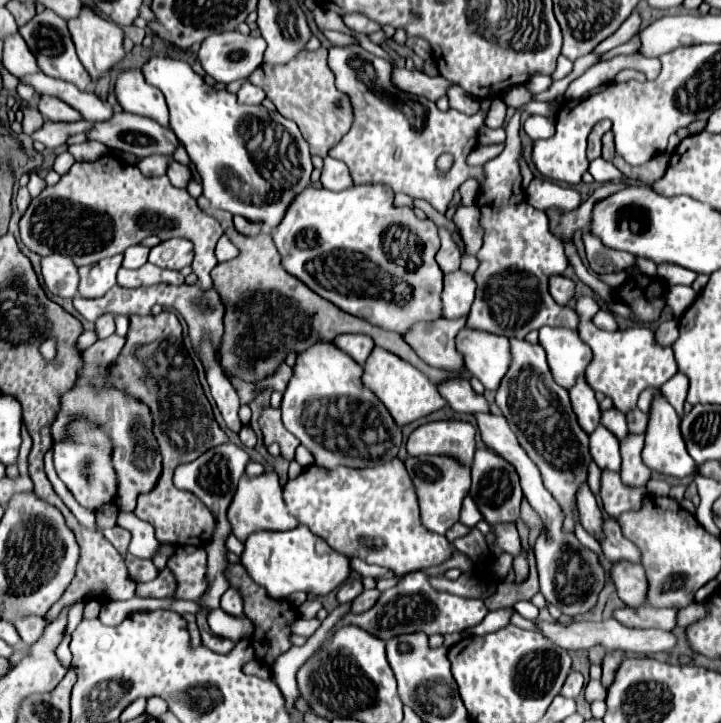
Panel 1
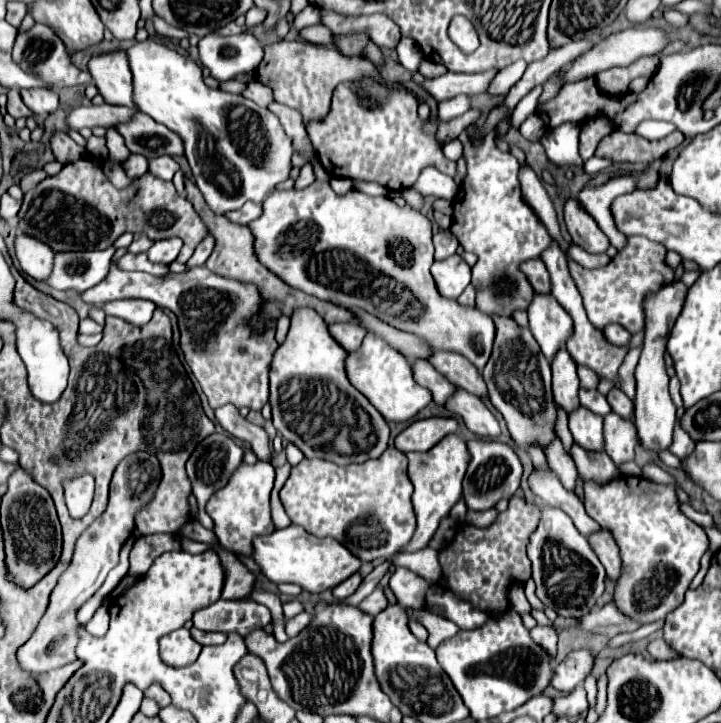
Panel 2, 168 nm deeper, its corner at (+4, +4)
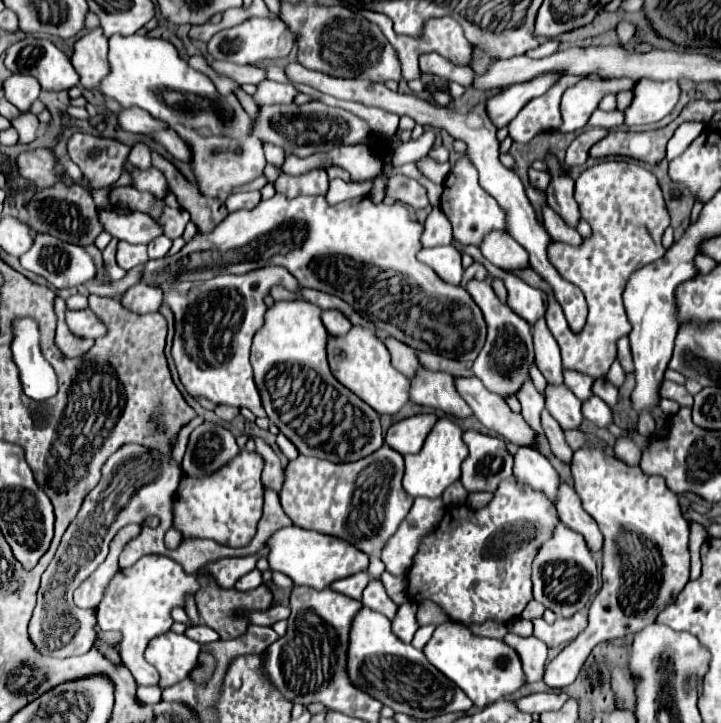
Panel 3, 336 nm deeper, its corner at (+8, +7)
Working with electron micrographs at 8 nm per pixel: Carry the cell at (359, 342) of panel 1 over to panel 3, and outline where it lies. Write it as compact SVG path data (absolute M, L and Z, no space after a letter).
M336 309L322 311L322 323L324 323L324 327L328 329L330 335L344 335L352 327L350 319L346 315L342 315L340 311L336 311Z

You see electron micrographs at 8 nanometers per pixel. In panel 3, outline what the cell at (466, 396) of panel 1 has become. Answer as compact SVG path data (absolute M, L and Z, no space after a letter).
M386 337L384 341L386 349L390 351L390 359L392 359L392 365L404 373L406 377L412 377L418 369L418 357L416 357L416 351L404 343L400 343L398 339L394 337Z

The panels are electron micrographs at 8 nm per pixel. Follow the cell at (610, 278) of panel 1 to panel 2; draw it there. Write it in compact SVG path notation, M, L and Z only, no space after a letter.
M570 246L570 258L574 262L578 262L582 268L588 268L588 270L594 270L594 268L602 268L610 262L610 256L608 254L590 254L586 250L582 250L580 246Z

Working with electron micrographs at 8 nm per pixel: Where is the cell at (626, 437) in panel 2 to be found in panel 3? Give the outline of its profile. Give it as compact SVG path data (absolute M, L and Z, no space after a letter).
M594 395L586 399L586 403L582 403L582 415L592 423L596 423L598 427L606 427L612 423L610 407L600 397L594 397Z

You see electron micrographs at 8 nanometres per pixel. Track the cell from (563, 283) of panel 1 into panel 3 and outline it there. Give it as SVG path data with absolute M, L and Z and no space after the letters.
M488 233L480 245L482 255L496 267L512 271L528 267L528 253L508 233Z

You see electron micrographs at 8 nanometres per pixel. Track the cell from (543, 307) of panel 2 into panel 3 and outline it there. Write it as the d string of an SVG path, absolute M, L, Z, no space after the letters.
M467 245L463 251L474 258L474 261L482 263L490 275L504 279L504 285L508 289L508 301L506 303L514 313L518 313L530 325L536 319L544 317L544 311L546 311L546 295L544 295L544 291L540 291L536 287L530 287L522 279L518 279L518 277L514 277L514 275L510 275L510 273L492 265L483 257L477 246Z

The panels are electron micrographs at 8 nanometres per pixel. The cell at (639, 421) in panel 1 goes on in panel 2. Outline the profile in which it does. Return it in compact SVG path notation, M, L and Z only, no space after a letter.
M610 390L610 394L608 394L606 398L608 398L612 410L614 410L618 416L622 416L622 418L626 418L626 420L632 418L632 414L634 414L634 402L632 402L622 390Z

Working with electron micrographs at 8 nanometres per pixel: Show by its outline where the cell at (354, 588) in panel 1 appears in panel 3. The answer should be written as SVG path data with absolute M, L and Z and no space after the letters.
M356 573L356 575L352 575L352 577L334 581L334 583L330 585L330 589L334 589L334 591L338 591L338 593L344 593L344 595L360 601L360 599L362 599L362 591L364 591L364 587L368 585L368 581L370 581L370 575L368 575L368 573Z

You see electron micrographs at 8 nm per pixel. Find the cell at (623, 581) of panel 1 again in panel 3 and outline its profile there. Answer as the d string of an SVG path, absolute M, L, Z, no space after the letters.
M564 481L562 485L558 485L558 505L556 505L558 513L560 513L560 521L564 525L568 525L570 529L574 529L576 533L580 533L590 551L594 553L596 559L600 559L602 553L602 533L596 525L596 521L584 513L582 505L580 505L580 497L576 495L576 491L572 487L568 487Z

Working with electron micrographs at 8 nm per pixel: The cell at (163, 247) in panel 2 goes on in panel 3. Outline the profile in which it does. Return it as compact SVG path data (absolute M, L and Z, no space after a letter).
M160 235L158 239L148 243L148 257L150 259L160 259L170 251L170 247L172 247L172 241L166 235Z

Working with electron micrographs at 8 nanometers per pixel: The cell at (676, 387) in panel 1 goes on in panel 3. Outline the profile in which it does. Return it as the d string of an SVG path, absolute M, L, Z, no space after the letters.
M664 381L664 383L662 383L660 395L666 397L666 399L672 399L672 401L678 401L678 403L684 405L684 407L692 407L692 403L694 403L694 399L692 399L692 395L686 391L686 387L684 387L684 385L676 385L676 383L672 383L672 381Z

